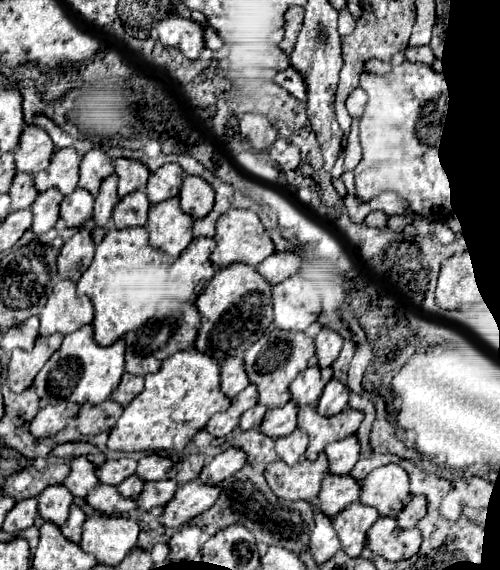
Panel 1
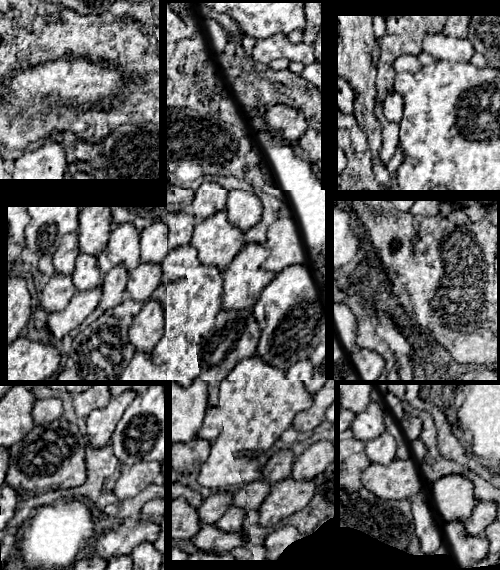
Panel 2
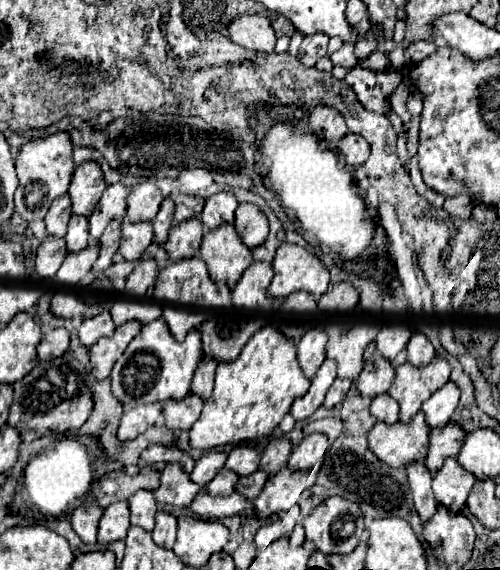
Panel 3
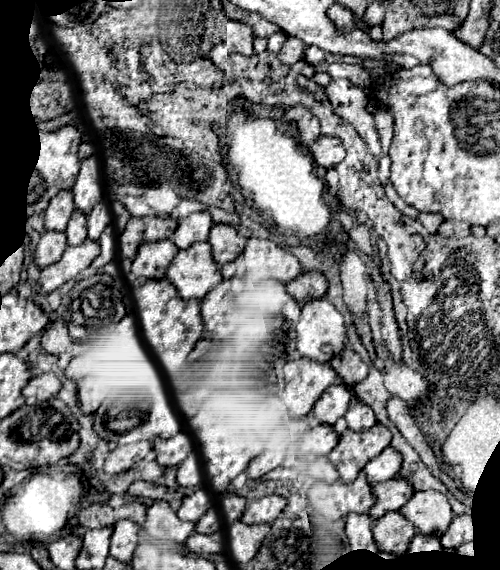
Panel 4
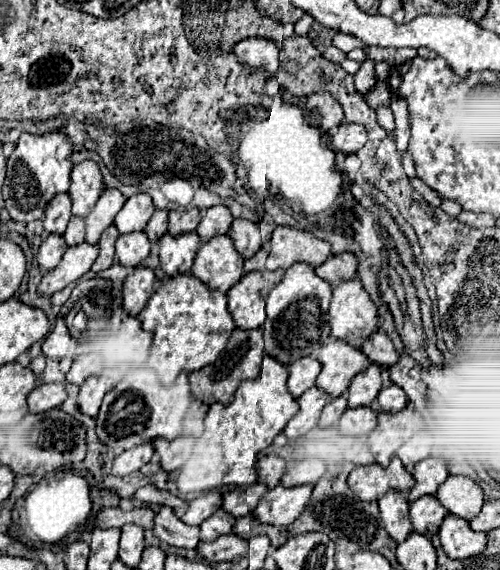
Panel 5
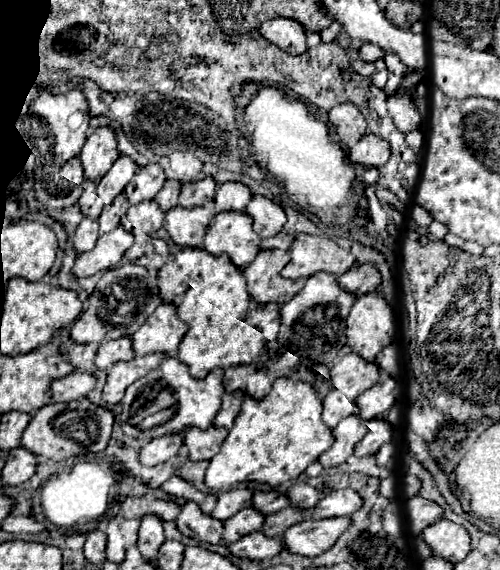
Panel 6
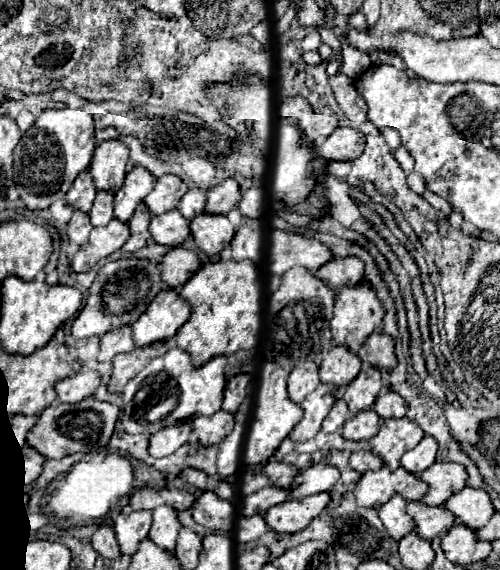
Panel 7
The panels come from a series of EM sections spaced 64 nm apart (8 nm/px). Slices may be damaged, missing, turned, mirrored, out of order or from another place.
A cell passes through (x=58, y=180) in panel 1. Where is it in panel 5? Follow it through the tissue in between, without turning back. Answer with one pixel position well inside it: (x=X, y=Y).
(x=110, y=201)

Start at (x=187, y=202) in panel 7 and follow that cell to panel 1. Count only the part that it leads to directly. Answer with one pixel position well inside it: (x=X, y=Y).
(x=108, y=197)

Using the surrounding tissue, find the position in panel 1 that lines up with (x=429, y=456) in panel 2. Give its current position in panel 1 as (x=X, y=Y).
(x=370, y=445)

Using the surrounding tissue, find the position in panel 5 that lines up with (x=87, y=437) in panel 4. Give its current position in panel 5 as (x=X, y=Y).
(x=88, y=445)

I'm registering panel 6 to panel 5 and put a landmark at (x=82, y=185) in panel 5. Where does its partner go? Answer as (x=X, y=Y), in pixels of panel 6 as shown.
(x=95, y=155)

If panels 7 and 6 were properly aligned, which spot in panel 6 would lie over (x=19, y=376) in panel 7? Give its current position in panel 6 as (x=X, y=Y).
(x=19, y=373)

